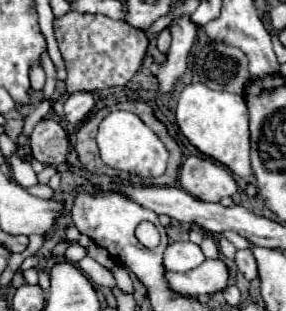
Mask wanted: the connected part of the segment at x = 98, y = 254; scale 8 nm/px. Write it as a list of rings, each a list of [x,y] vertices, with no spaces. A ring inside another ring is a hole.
[[[92,244],[92,246],[88,248],[88,256],[92,256],[96,262],[100,262],[106,270],[112,270],[112,262],[110,262],[110,254],[108,254],[108,250],[104,250],[104,248]]]

